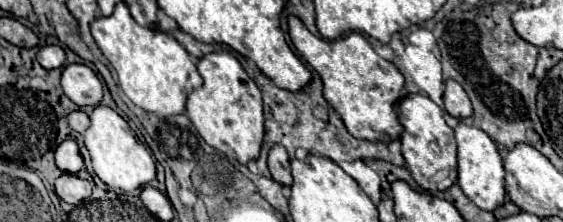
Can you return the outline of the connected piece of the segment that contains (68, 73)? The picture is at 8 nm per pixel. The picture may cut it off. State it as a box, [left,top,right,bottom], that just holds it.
[62,64,102,108]

